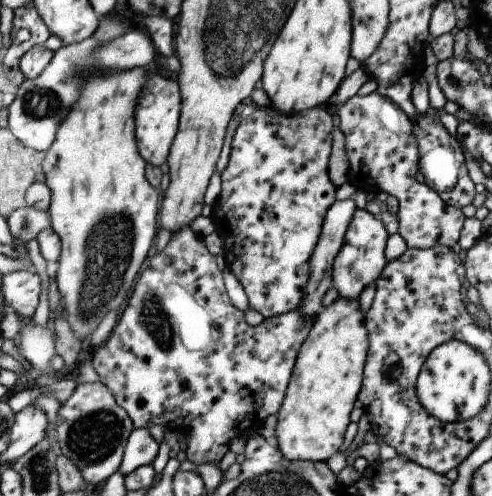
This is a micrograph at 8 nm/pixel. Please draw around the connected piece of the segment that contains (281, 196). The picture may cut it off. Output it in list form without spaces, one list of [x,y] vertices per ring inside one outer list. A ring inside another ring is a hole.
[[[258,106],[255,107],[254,112],[252,112],[251,116],[248,116],[245,119],[241,119],[240,124],[238,125],[235,135],[233,136],[233,140],[231,143],[231,155],[229,156],[229,162],[225,169],[221,172],[221,193],[219,195],[219,199],[212,205],[212,212],[211,212],[211,219],[214,223],[214,226],[216,227],[216,232],[223,238],[223,241],[225,242],[225,248],[223,252],[223,258],[225,259],[226,268],[230,270],[232,274],[238,279],[238,282],[242,285],[242,288],[245,290],[248,302],[249,302],[249,308],[252,310],[256,310],[256,312],[260,312],[262,316],[265,319],[269,319],[275,316],[280,316],[281,314],[290,312],[290,311],[296,311],[297,308],[300,306],[300,303],[302,302],[302,297],[304,296],[304,293],[306,292],[307,282],[309,279],[309,266],[310,266],[310,257],[312,252],[314,252],[316,243],[318,242],[321,228],[325,219],[325,216],[327,215],[327,212],[329,211],[329,208],[334,204],[334,201],[336,201],[336,190],[337,188],[332,184],[332,181],[329,177],[329,162],[330,162],[330,155],[331,155],[331,144],[333,143],[333,134],[331,133],[334,129],[334,125],[332,123],[332,115],[331,112],[328,110],[324,110],[320,107],[314,107],[311,109],[307,109],[306,111],[299,112],[298,114],[290,115],[280,115],[278,112],[273,112],[270,109],[263,109]]]

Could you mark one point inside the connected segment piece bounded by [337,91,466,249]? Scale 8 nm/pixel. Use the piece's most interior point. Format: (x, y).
(383, 151)

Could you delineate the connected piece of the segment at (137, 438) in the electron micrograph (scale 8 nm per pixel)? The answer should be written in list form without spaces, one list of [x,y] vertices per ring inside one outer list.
[[[134,428],[127,440],[119,471],[126,476],[135,468],[151,465],[158,451],[159,443],[152,437],[149,428]]]

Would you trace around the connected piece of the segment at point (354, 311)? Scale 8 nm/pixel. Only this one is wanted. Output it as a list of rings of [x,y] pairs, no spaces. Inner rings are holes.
[[[340,296],[316,314],[295,360],[285,399],[276,414],[278,448],[289,461],[327,461],[340,450],[351,422],[350,412],[361,392],[369,355],[365,316],[359,298]]]

